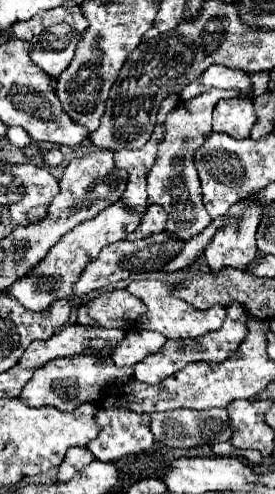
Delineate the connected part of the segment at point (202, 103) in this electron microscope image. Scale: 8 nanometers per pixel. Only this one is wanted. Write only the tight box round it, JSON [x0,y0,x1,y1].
[148,90,236,242]

